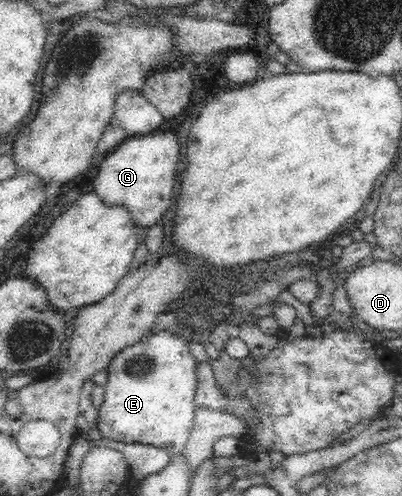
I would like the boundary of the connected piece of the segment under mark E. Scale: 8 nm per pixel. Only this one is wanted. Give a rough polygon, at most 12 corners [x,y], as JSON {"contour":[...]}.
{"contour":[[166,330],[120,350],[102,437],[181,454],[197,363]]}

